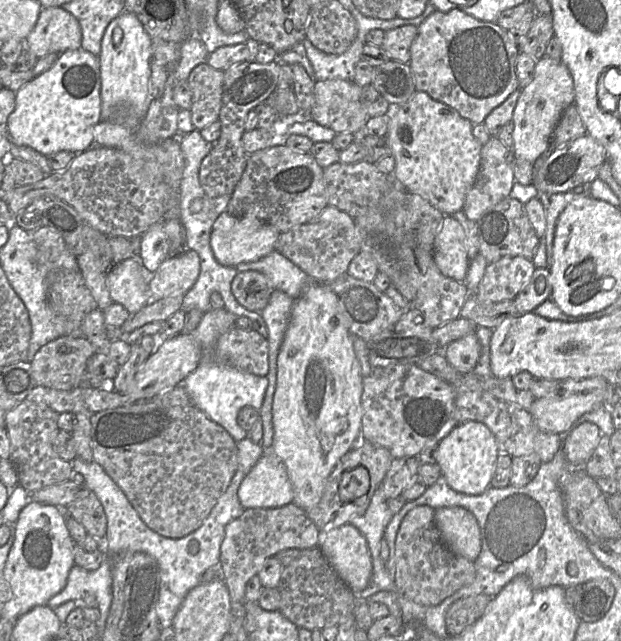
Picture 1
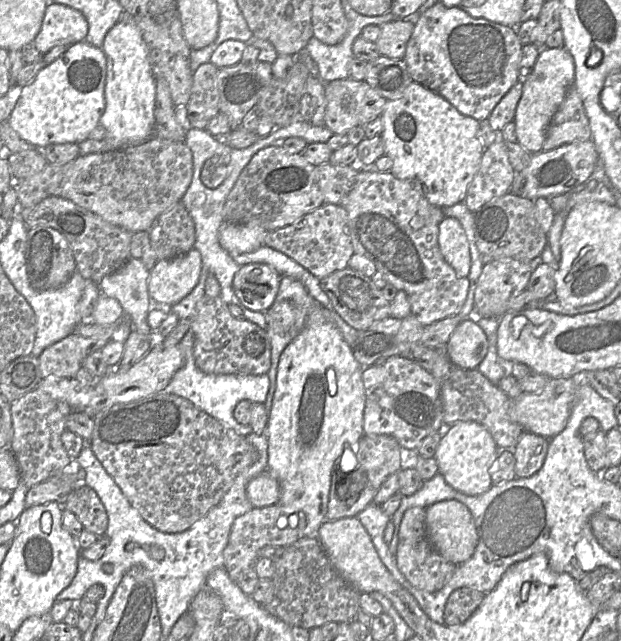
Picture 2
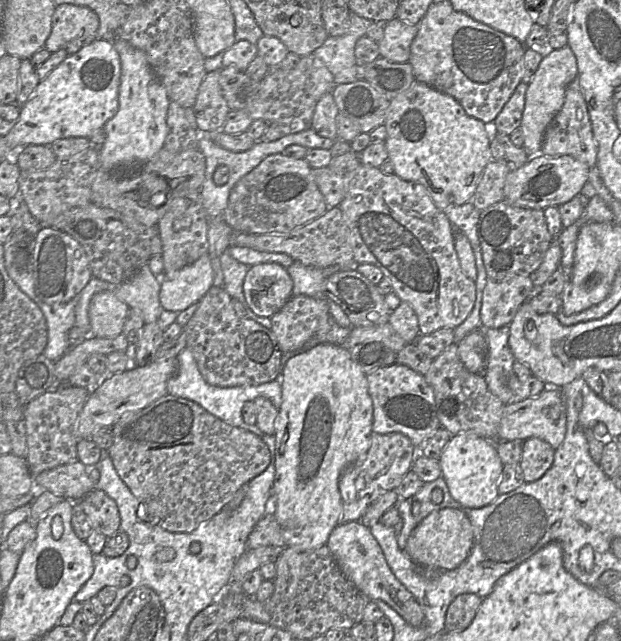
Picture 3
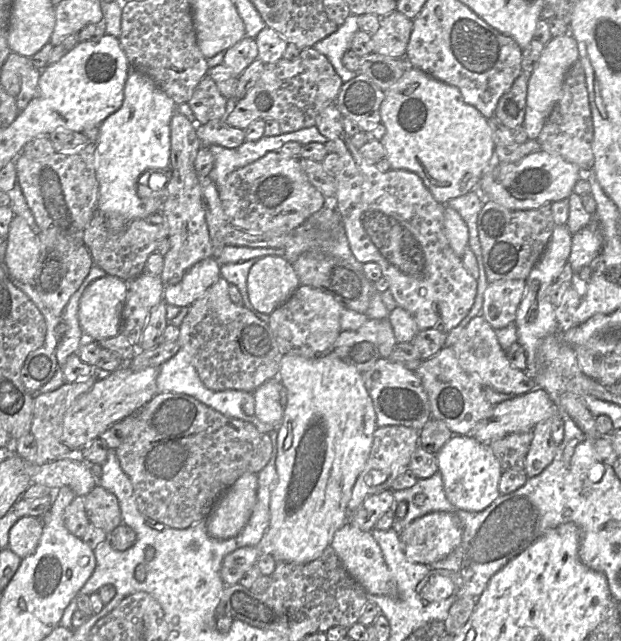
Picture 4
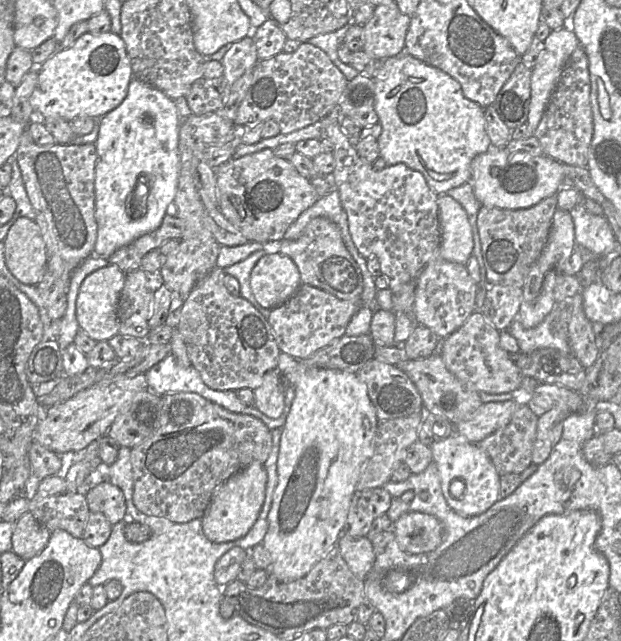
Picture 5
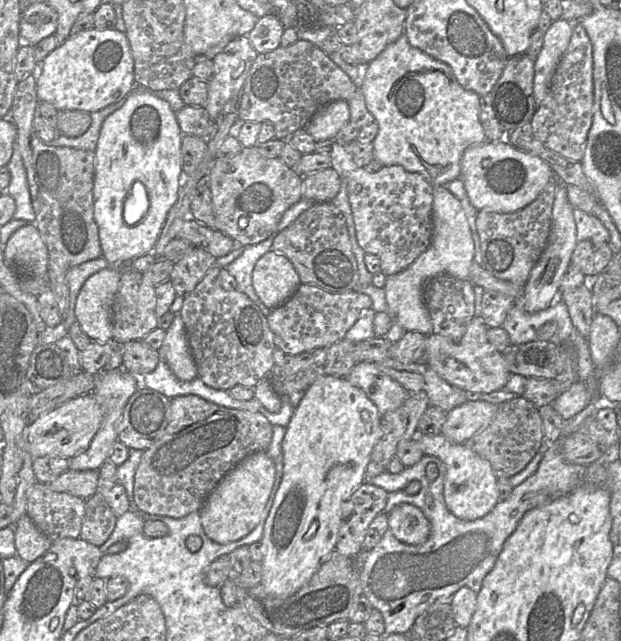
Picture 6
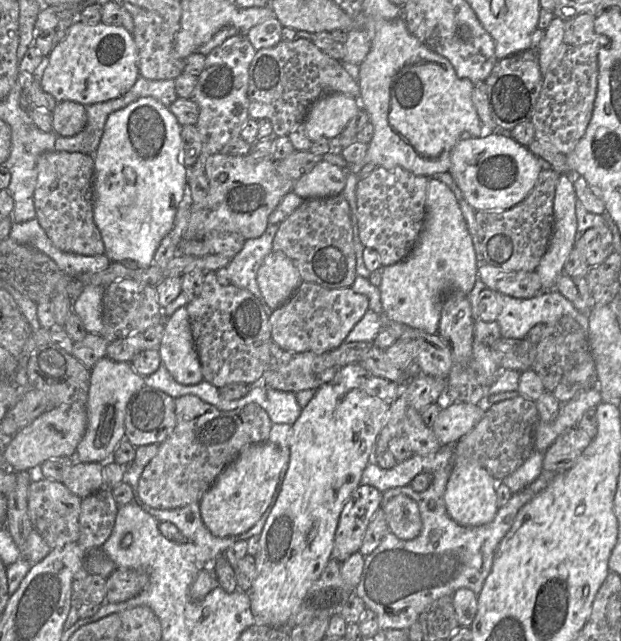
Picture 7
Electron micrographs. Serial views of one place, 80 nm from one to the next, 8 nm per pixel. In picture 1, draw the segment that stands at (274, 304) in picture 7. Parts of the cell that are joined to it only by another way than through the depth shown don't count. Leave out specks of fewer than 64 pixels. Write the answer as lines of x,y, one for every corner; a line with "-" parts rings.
258,271
239,272
231,283
233,296
249,311
262,312
274,289
266,276

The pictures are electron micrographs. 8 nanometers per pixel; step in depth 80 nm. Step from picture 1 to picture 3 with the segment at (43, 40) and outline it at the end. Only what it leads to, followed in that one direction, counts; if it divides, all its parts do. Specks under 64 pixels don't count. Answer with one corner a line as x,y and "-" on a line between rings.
74,4
57,5
52,17
51,33
44,48
54,53
81,36
97,36
98,15
88,7

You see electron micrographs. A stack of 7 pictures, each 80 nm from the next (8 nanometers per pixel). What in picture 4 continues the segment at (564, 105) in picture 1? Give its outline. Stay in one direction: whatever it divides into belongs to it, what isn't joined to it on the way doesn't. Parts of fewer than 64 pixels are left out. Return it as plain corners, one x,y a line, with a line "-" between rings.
569,33
552,37
545,45
538,64
528,81
526,111
522,125
527,133
528,139
538,139
545,122
561,97
565,75
578,59
579,50
577,42

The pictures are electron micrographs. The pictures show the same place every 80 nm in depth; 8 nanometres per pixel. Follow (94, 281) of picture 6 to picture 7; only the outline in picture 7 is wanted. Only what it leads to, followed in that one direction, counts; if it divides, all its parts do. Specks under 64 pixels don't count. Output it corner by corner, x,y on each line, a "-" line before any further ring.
88,285
72,304
73,311
80,317
87,333
102,336
102,299
105,288
105,286

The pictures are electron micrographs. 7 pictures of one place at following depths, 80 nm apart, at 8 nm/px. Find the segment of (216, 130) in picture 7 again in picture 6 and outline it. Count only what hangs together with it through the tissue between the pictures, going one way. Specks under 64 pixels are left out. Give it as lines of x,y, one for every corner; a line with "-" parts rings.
240,36
233,38
224,50
212,59
214,72
208,81
208,98
204,108
215,124
225,104
234,97
240,97
249,70
257,56
258,53
249,38

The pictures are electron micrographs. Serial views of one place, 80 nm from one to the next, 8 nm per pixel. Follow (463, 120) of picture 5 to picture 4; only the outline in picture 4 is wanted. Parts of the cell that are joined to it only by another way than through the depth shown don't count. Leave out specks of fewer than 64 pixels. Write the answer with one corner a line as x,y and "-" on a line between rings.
409,67
384,94
380,114
386,133
380,141
391,169
417,174
443,205
476,189
483,174
496,164
495,144
488,119
464,101
460,90

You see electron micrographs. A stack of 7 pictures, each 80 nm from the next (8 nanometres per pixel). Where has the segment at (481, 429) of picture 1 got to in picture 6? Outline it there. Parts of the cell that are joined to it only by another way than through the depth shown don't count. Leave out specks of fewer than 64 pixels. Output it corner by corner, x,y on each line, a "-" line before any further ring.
417,431
413,438
419,441
424,454
436,456
445,464
444,500
448,510
462,520
473,521
486,516
499,502
498,477
494,473
490,463
479,454
468,448
465,444
457,444
443,435
423,435

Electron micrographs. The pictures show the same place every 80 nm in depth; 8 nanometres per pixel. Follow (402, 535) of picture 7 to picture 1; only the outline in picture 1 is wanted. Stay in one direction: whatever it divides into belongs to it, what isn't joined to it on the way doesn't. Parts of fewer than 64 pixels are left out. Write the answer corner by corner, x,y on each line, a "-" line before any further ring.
461,506
435,509
434,521
445,545
455,554
474,561
482,547
476,517

